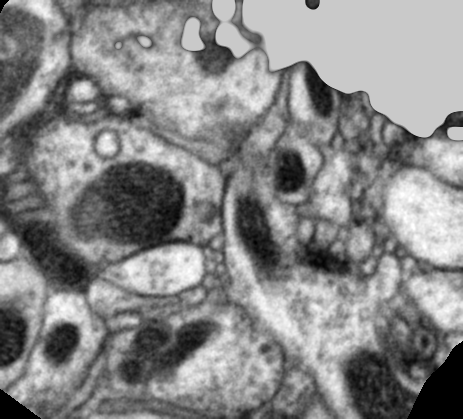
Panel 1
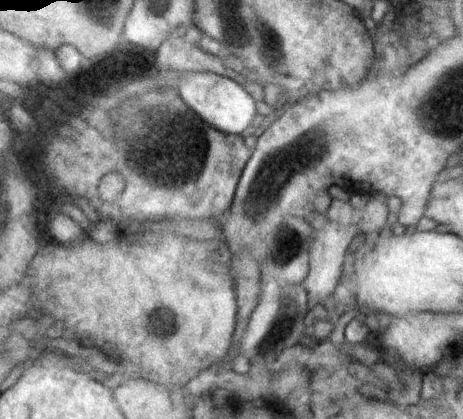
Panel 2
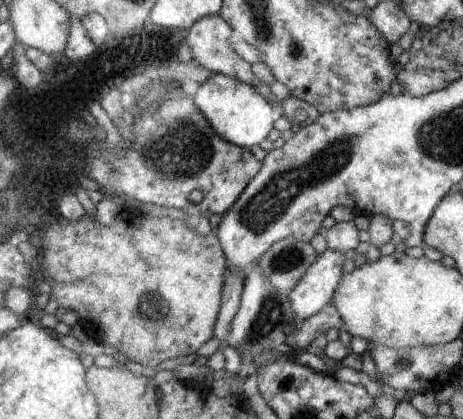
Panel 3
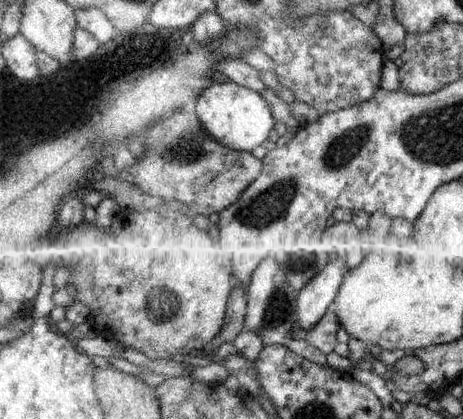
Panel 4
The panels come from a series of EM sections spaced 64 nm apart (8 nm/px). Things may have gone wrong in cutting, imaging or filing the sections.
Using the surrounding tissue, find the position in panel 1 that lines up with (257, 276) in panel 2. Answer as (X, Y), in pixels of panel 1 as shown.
(276, 136)

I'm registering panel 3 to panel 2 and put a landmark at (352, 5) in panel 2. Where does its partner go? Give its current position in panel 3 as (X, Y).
(381, 28)

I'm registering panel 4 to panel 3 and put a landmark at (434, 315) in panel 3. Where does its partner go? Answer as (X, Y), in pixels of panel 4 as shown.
(439, 315)

